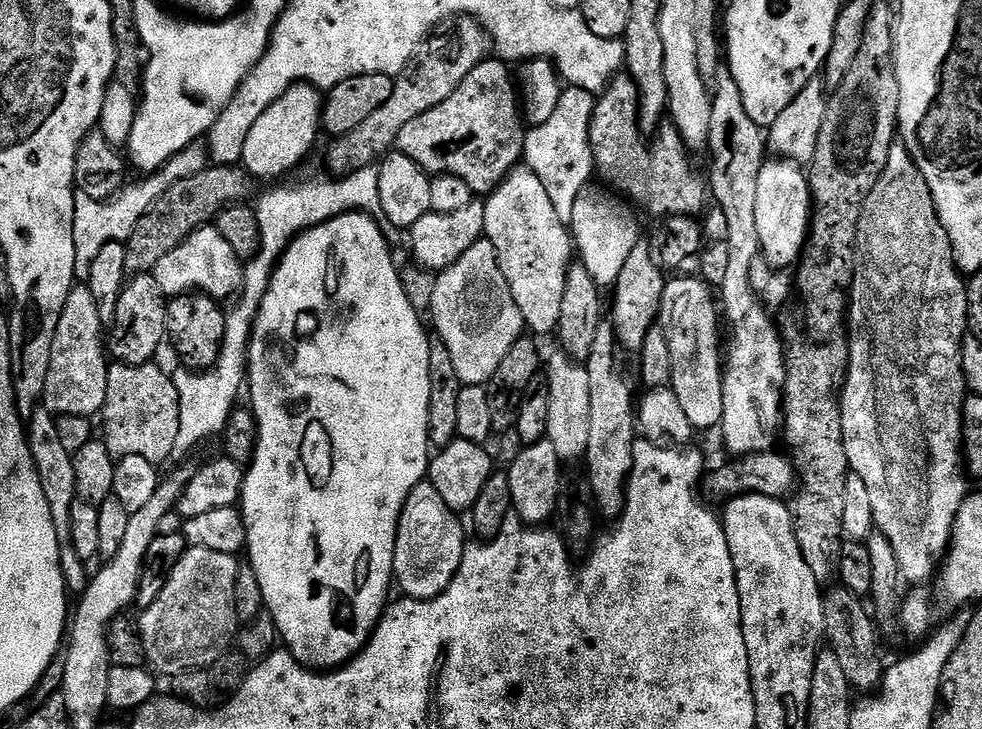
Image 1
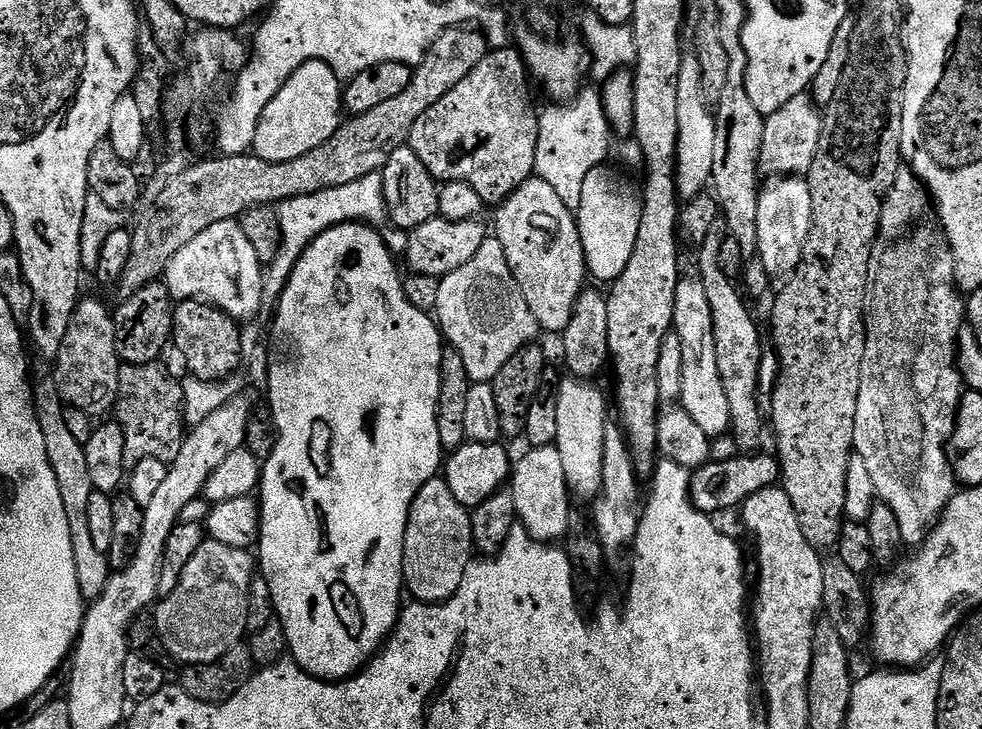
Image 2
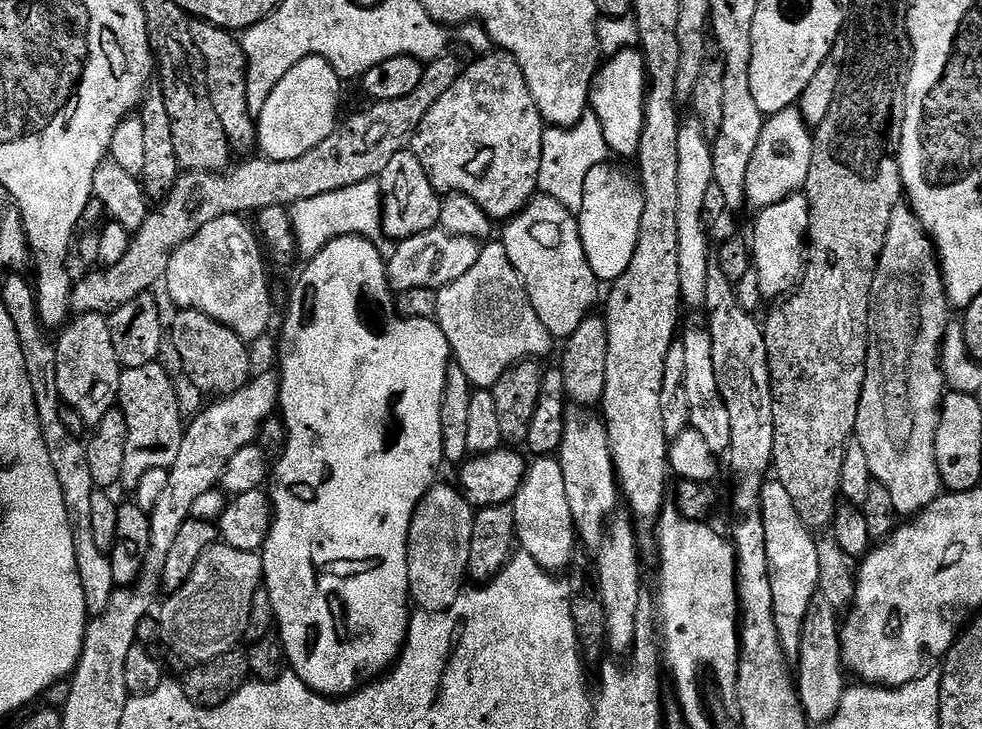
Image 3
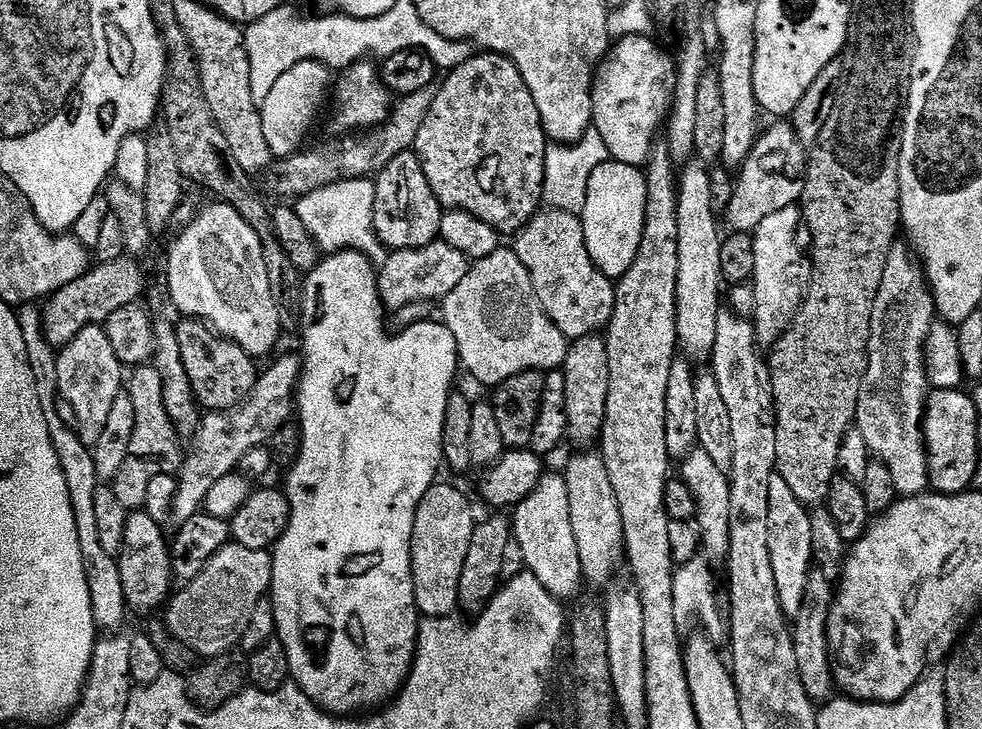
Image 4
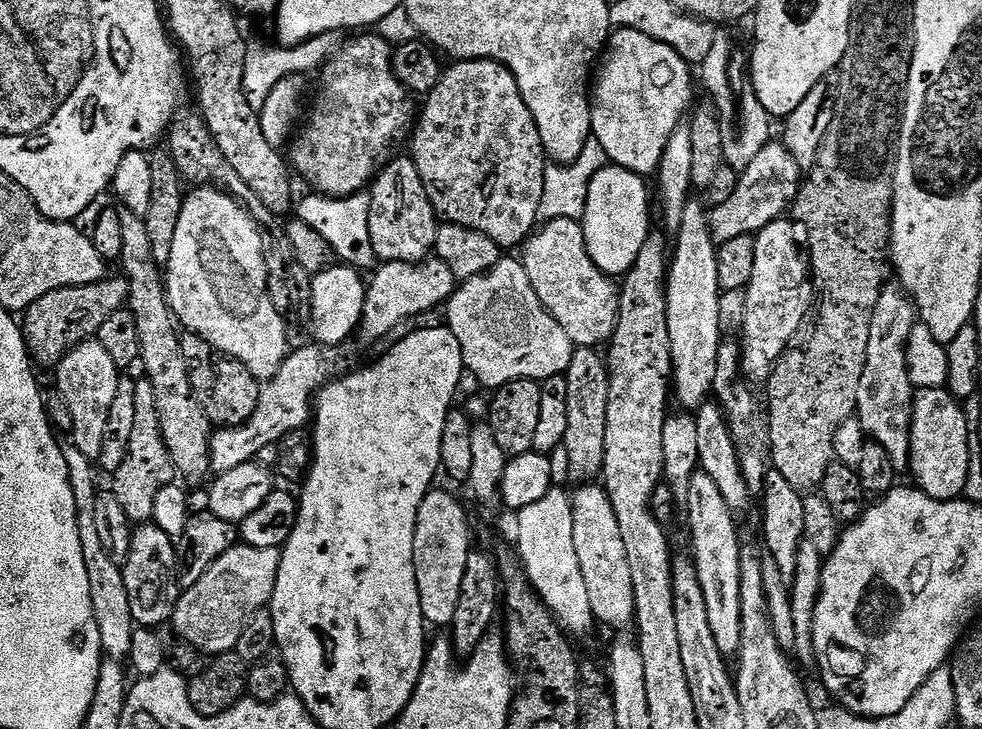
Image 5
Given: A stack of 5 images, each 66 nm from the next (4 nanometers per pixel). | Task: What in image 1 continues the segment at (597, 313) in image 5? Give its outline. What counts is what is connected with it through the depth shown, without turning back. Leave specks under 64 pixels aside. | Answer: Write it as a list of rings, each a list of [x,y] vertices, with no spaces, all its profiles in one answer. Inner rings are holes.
[[[528,166],[515,168],[497,188],[492,189],[483,201],[483,206],[486,210],[484,236],[498,250],[500,265],[504,268],[506,278],[510,282],[510,290],[518,302],[519,309],[522,310],[525,325],[533,333],[555,333],[562,318],[562,300],[566,295],[568,269],[574,263],[574,237],[565,217],[561,216],[554,206],[542,178]]]

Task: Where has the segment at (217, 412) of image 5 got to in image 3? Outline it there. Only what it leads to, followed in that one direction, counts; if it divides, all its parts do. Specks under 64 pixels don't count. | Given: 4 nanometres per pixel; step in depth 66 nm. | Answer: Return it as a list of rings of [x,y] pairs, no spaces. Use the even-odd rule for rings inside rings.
[[[182,308],[175,313],[177,316],[170,320],[170,348],[180,355],[180,364],[188,375],[188,380],[200,392],[212,396],[208,398],[223,398],[233,396],[238,390],[242,390],[248,381],[253,379],[252,356],[248,353],[249,345],[234,330],[230,330],[222,322],[210,318],[193,308]]]

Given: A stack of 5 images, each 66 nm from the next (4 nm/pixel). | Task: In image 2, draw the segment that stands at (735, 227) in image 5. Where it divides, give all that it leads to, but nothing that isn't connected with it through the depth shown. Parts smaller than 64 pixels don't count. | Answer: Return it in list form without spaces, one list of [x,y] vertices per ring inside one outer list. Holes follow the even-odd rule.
[[[811,95],[795,96],[782,106],[782,110],[774,110],[774,114],[766,117],[762,134],[762,154],[760,155],[760,175],[764,178],[784,178],[791,174],[800,178],[814,166],[814,158],[818,154],[818,142],[822,134],[824,118],[821,109],[814,103]]]

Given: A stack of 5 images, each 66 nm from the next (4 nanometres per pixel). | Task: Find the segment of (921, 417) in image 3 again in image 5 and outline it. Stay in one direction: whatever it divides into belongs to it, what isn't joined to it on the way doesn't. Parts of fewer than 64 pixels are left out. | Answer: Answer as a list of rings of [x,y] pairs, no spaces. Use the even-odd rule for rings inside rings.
[[[888,286],[880,293],[880,301],[874,306],[873,317],[870,322],[870,346],[868,347],[868,361],[866,370],[862,374],[862,382],[858,386],[858,402],[856,403],[855,415],[860,417],[865,433],[875,443],[890,454],[890,462],[898,470],[908,468],[908,455],[910,454],[910,426],[912,425],[912,397],[914,389],[908,373],[908,339],[912,329],[916,327],[918,317],[916,306],[911,299],[899,287]]]

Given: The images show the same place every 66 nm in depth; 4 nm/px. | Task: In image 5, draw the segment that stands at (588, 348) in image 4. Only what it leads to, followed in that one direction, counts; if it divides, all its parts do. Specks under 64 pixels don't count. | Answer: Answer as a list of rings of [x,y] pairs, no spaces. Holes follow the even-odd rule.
[[[576,348],[566,378],[566,438],[562,452],[568,455],[568,476],[573,485],[595,481],[604,471],[606,454],[606,402],[610,402],[608,365],[596,348]]]

